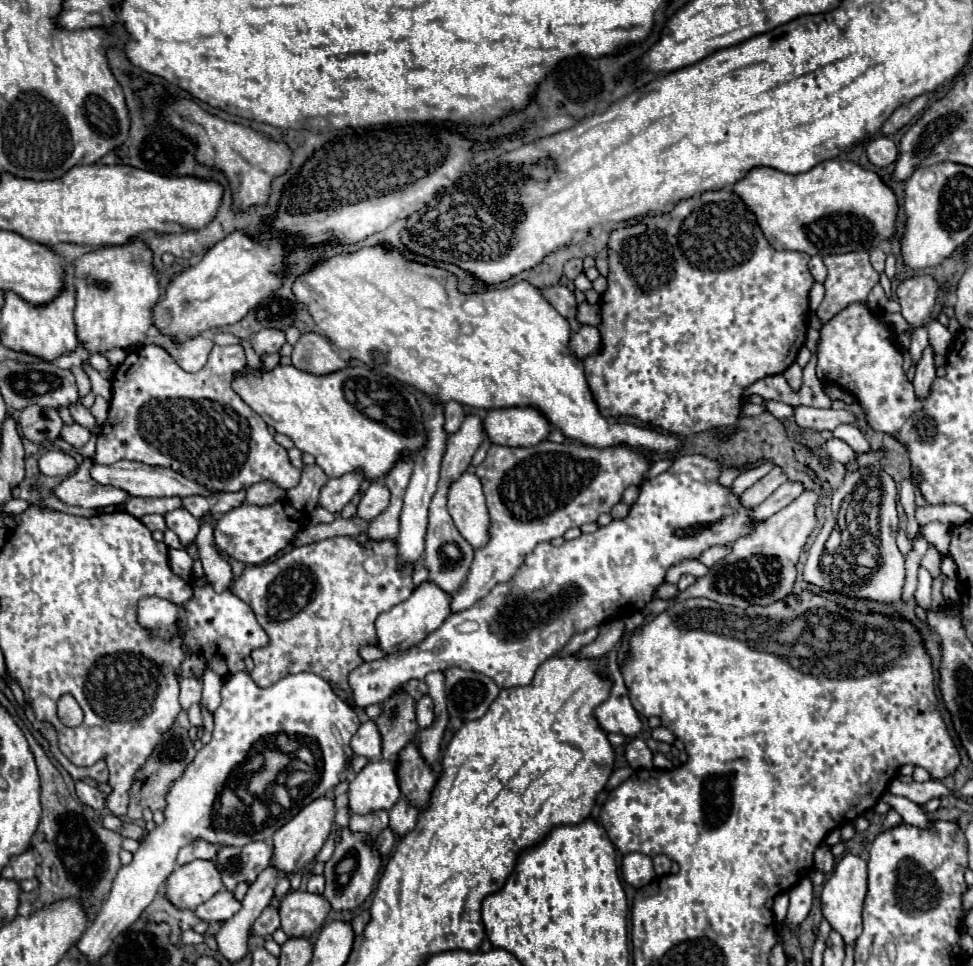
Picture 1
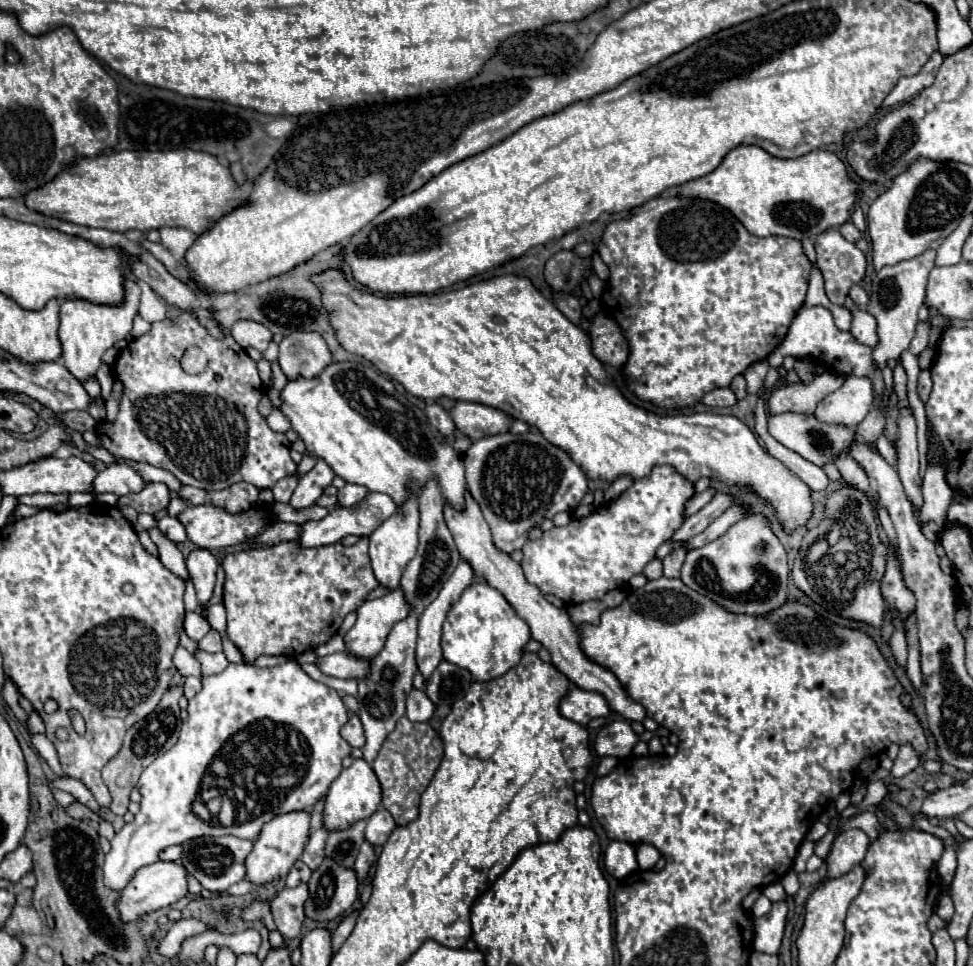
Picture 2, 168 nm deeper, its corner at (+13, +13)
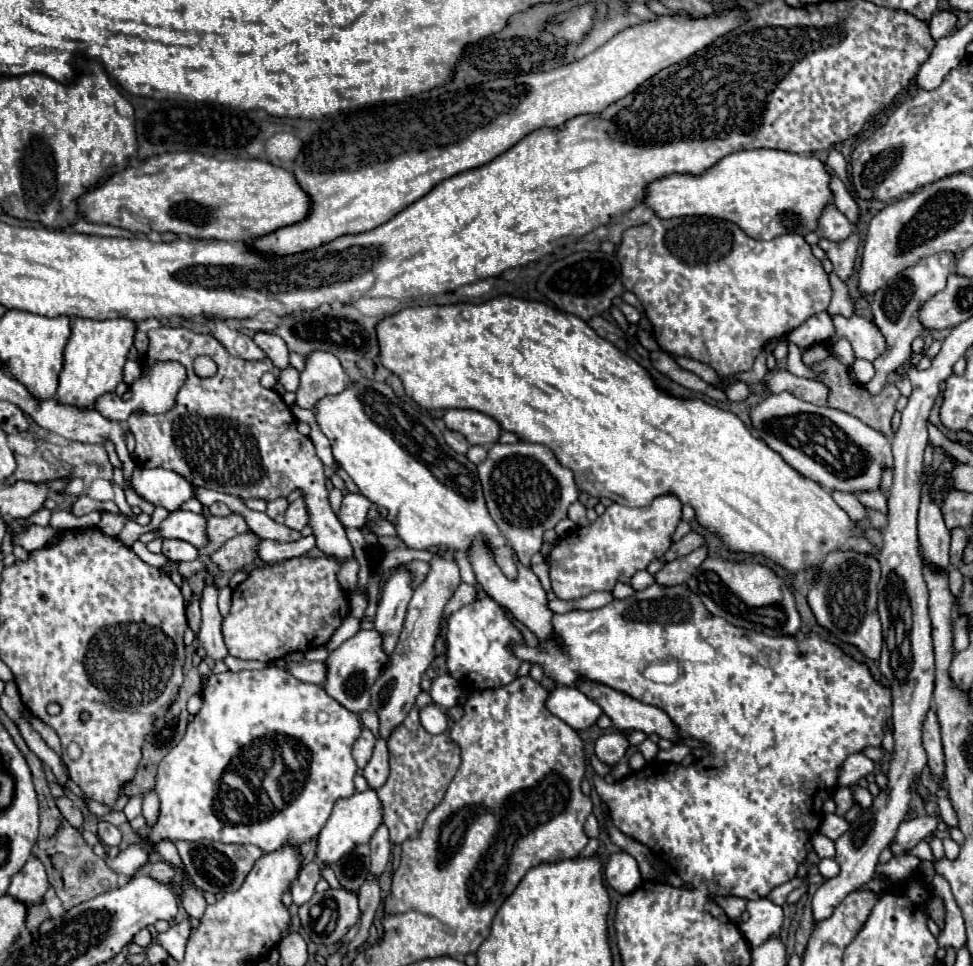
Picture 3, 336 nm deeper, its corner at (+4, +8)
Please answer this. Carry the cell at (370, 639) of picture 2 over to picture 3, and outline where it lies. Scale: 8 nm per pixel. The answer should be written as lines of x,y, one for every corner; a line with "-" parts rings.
360,630
356,636
346,640
342,646
330,652
324,660
326,664
326,680
322,688
332,696
338,704
348,708
350,712
364,712
370,706
370,686
376,682
376,676
388,664
386,654
382,652
382,636
376,630

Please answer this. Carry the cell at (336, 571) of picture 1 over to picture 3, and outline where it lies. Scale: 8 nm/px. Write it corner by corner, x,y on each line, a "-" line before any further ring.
330,556
292,558
274,566
256,568
234,588
232,608
222,620
228,654
242,660
272,662
288,652
324,646
348,614
348,596
336,582
340,562

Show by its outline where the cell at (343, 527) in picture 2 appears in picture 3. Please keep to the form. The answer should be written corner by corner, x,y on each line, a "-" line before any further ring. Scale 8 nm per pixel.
306,536
306,538
300,538
298,542
288,542
288,544
282,544
282,542
276,542
276,540
260,540
256,552
258,552
258,558
266,564
276,564
276,562
282,562
282,560
288,560
288,558
296,558
296,556
302,556
304,552
312,550
316,544
314,544
314,536

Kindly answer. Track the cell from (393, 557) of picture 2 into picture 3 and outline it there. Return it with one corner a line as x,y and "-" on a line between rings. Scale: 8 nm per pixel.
398,568
386,582
382,600
378,604
374,628
382,634
382,648
388,658
392,656
392,652
396,648
396,640
398,640
400,628
404,624
408,600
412,598
410,580
412,580
410,572
404,568

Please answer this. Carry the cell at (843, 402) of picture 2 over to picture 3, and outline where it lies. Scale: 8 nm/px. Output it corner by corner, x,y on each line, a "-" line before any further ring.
938,252
938,254
926,256
918,264
906,268
904,272
900,272
892,280
888,280
888,284
874,294
874,298
872,298
872,312
874,312
874,318
876,318
876,326
880,328
880,332
886,338
888,348
886,348
886,352
880,358
874,360
876,376
870,380
870,384
866,384
866,388
872,394
878,394
882,390
882,386
886,384
886,376
890,372
894,372
902,362
906,362
910,358
910,354
912,354
912,350
910,350
912,340
918,338
924,332
922,324
918,322
920,308
936,292
946,288
946,278
954,272
954,266
956,266
956,256
952,252

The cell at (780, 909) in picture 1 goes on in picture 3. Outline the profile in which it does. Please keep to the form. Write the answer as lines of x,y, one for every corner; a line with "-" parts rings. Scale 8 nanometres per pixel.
768,898
746,902
750,920
740,924
740,934
748,940
750,948
758,948
770,936
776,936
782,926
782,908

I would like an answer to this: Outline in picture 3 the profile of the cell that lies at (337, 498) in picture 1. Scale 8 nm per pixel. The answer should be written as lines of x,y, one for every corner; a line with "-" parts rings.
298,498
296,502
292,502
286,510
286,526
292,528
292,530
302,530
308,522
308,512
306,512
306,504
304,504
304,498

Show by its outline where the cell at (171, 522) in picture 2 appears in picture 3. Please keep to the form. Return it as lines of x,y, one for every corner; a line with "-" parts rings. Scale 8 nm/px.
164,540
162,542
162,554
168,558
168,560
196,560
198,558
198,550
184,542
184,540

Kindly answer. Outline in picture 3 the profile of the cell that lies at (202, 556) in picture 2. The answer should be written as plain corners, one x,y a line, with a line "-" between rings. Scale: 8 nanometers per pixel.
208,580
204,594
202,594
202,626
198,632
198,642
204,646
206,654
212,660
224,660
228,656
224,638
222,638
222,616
218,612
218,588
212,584
212,580

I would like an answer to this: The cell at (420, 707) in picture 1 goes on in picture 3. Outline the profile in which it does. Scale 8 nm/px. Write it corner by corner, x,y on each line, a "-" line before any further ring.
436,704
432,706
426,706
420,710
420,720
422,720
422,726
426,732
430,734
442,734
446,728
448,728
448,718
446,718
446,712
442,708
438,708

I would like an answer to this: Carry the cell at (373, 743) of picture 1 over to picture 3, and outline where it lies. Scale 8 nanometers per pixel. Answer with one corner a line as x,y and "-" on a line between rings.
364,728
362,734
360,734
360,738
354,742
354,760
356,760
358,768
364,768
368,764
368,760
372,758
374,744
376,744
374,734
368,728

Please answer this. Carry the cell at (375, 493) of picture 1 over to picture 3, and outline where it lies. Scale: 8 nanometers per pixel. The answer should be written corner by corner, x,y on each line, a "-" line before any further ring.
360,494
344,496
342,508
338,512
338,520
344,528
362,528
366,524
366,512
370,508
370,500

